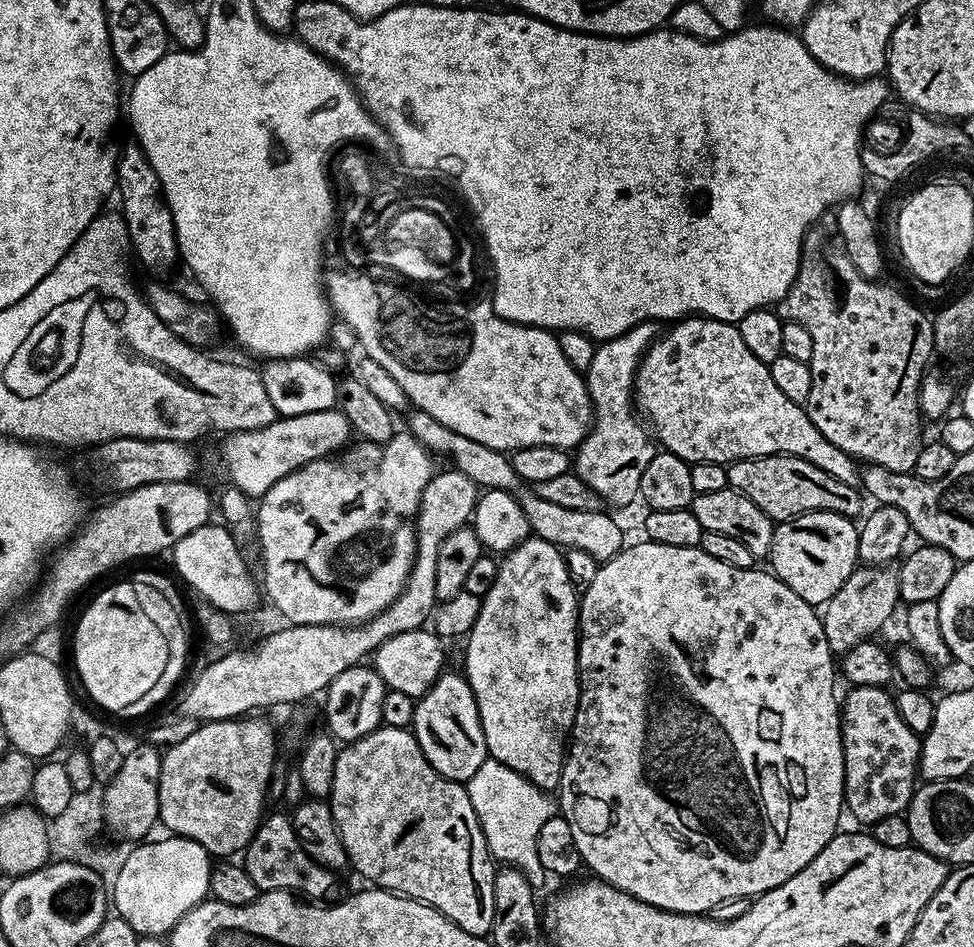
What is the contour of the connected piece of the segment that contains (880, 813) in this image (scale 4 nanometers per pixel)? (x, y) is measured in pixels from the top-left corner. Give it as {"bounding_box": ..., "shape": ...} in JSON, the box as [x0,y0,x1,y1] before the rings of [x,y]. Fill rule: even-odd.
{"bounding_box":[840,686,920,826],"shape":[[[852,686],[847,689],[848,697],[843,697],[840,713],[840,733],[844,743],[844,803],[846,812],[865,826],[877,824],[882,818],[901,815],[907,809],[912,795],[918,787],[920,775],[920,741],[903,721],[893,693],[887,687]]]}

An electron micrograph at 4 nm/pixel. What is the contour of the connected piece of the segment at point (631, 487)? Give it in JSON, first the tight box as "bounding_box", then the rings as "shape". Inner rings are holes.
{"bounding_box":[574,322,658,505],"shape":[[[652,322],[639,324],[626,330],[626,334],[622,334],[618,338],[603,341],[597,347],[586,373],[586,383],[592,403],[592,427],[585,434],[580,447],[575,449],[574,471],[577,476],[582,478],[582,482],[586,482],[586,486],[590,486],[590,490],[594,490],[600,495],[600,499],[605,505],[628,504],[632,499],[635,501],[639,497],[642,474],[645,472],[646,466],[650,466],[650,458],[654,458],[658,451],[649,429],[642,423],[641,417],[634,407],[636,371],[648,345],[658,335],[656,328],[657,325]]]}

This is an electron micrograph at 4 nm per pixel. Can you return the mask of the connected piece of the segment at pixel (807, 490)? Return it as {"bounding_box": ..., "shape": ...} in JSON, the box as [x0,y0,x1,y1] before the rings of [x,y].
{"bounding_box":[727,456,861,522],"shape":[[[755,456],[749,460],[735,460],[727,465],[727,470],[728,487],[746,494],[746,498],[773,522],[790,520],[803,512],[837,512],[853,518],[861,515],[860,488],[838,482],[838,478],[797,456]]]}

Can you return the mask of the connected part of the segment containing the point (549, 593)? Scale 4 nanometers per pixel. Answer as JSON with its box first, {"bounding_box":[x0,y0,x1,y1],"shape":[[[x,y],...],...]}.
{"bounding_box":[462,535,580,794],"shape":[[[529,535],[527,540],[523,540],[521,544],[511,548],[509,552],[503,553],[499,565],[498,578],[494,578],[494,586],[490,586],[490,590],[481,599],[478,618],[474,622],[474,626],[468,631],[466,637],[468,645],[464,648],[464,668],[462,667],[462,672],[463,675],[467,676],[468,685],[474,690],[474,698],[478,702],[478,714],[482,722],[482,734],[486,738],[489,757],[502,762],[502,766],[510,766],[510,770],[522,774],[527,780],[534,782],[534,786],[538,786],[544,792],[552,794],[560,787],[566,749],[572,735],[572,723],[576,720],[576,711],[580,701],[580,667],[578,666],[580,610],[578,607],[578,588],[577,585],[572,583],[570,574],[566,570],[564,552],[557,548],[555,544],[546,542],[537,536]]]}

